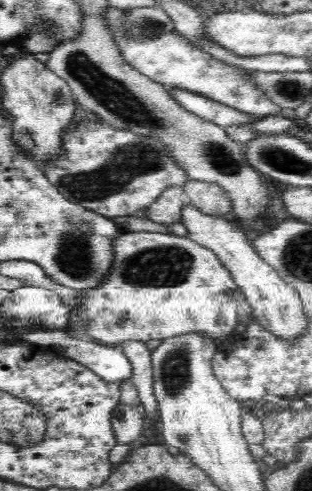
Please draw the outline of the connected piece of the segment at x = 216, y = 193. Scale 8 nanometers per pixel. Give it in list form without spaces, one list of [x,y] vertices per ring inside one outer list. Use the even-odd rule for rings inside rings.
[[[189,180],[184,187],[190,203],[201,212],[219,218],[227,217],[227,213],[233,213],[233,207],[226,197],[226,192],[219,185]]]

